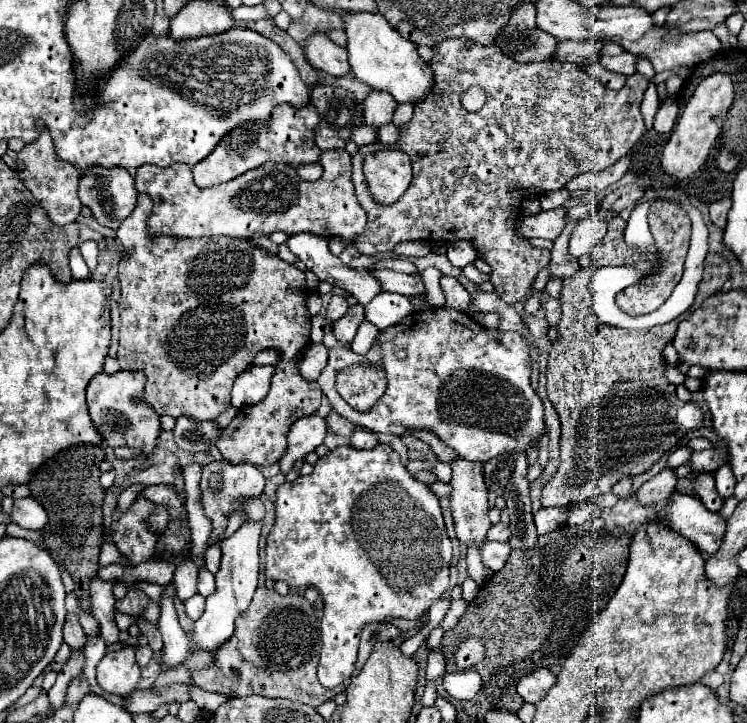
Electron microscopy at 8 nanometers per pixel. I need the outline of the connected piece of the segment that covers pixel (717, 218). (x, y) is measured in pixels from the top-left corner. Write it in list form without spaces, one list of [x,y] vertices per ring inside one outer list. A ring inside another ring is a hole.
[[[729,199],[713,201],[713,203],[709,205],[709,217],[711,217],[711,221],[713,221],[719,229],[725,227],[725,219],[727,219],[729,207],[731,207],[731,201],[729,201]]]

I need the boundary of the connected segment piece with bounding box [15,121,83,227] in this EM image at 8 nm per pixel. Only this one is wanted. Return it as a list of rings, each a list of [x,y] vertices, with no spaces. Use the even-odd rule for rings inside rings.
[[[37,121],[37,131],[39,139],[33,143],[27,143],[19,153],[17,153],[17,175],[23,181],[23,185],[33,193],[33,197],[41,203],[45,209],[47,217],[59,225],[65,227],[67,223],[75,221],[81,213],[81,201],[77,197],[77,183],[79,183],[79,171],[71,165],[65,163],[63,159],[57,159],[57,151],[53,151],[53,139],[49,135],[49,129]]]

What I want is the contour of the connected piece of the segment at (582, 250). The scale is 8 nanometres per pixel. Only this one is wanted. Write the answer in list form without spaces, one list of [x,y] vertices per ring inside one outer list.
[[[589,215],[581,219],[571,231],[571,239],[569,239],[571,257],[579,259],[587,255],[605,237],[605,231],[607,231],[607,221],[601,219],[599,215]]]

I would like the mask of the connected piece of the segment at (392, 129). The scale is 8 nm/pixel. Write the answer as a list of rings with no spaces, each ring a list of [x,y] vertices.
[[[385,125],[385,127],[381,127],[378,130],[378,138],[381,143],[387,143],[387,145],[391,145],[391,143],[397,143],[399,141],[399,131],[397,131],[397,127],[395,125]]]

